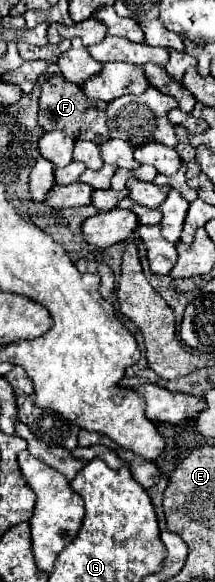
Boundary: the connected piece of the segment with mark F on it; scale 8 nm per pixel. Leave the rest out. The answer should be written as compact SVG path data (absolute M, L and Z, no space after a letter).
M51 76L41 88L39 102L39 122L43 130L61 130L73 140L93 140L95 144L107 142L107 104L99 100L89 100L77 84L69 84L63 76Z

